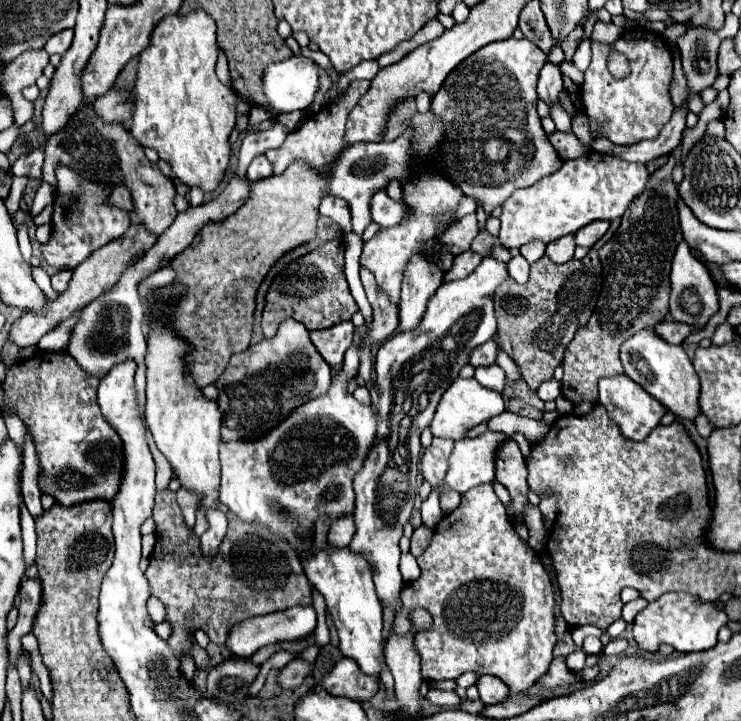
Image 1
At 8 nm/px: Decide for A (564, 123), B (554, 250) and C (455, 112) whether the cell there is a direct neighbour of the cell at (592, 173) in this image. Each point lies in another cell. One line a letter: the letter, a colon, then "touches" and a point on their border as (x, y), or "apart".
A: apart
B: touches (560, 237)
C: touches (533, 183)

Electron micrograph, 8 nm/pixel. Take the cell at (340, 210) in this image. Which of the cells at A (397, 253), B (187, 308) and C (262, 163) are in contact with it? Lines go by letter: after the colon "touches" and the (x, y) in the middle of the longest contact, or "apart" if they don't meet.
A: apart
B: touches (320, 203)
C: apart

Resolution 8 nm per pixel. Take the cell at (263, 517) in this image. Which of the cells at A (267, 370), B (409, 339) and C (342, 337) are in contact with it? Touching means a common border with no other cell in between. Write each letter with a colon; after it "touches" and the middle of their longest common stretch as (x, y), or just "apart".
A: touches (282, 419)
B: touches (364, 457)
C: touches (345, 353)

